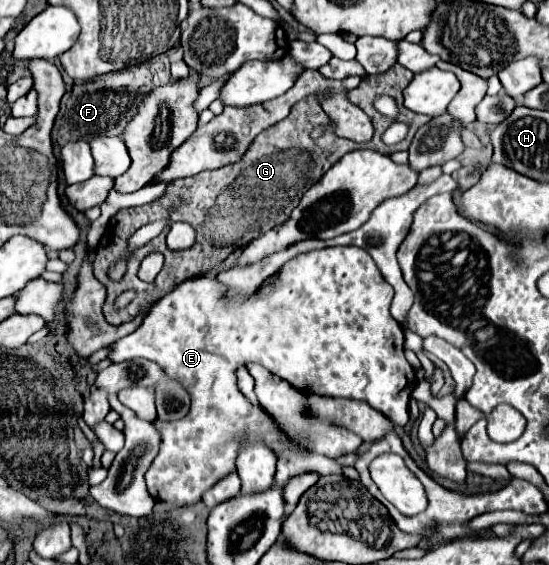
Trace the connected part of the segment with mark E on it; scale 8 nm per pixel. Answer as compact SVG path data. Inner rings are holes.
M334 246L314 250L290 260L278 272L278 280L272 286L242 300L222 300L222 284L208 276L186 280L178 284L176 290L158 300L132 334L116 340L110 346L108 356L112 363L134 360L138 356L154 360L192 396L192 408L186 418L170 423L158 419L154 421L162 442L158 456L152 460L146 472L146 486L150 496L172 506L190 506L200 502L202 494L210 486L214 486L222 476L234 472L234 460L240 452L240 446L246 442L264 442L268 448L272 448L272 452L276 452L276 456L286 448L310 452L306 444L290 440L286 432L282 432L282 426L278 426L278 422L270 418L264 408L252 404L238 390L237 377L234 376L238 364L244 366L246 362L258 362L298 390L364 400L376 410L384 412L394 424L404 426L408 422L410 394L416 388L418 378L404 356L404 330L390 316L392 296L394 290L382 278L366 250L358 246Z

